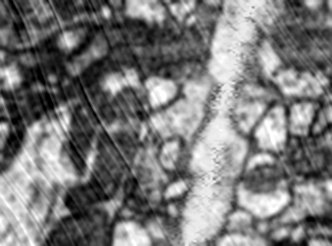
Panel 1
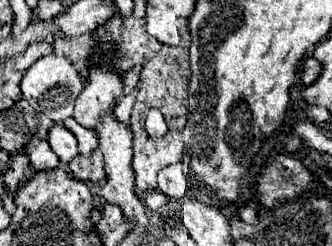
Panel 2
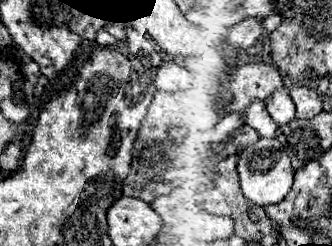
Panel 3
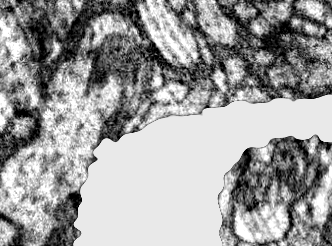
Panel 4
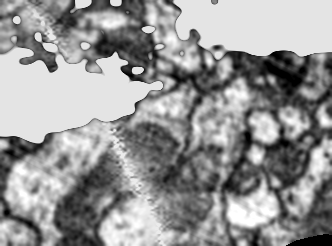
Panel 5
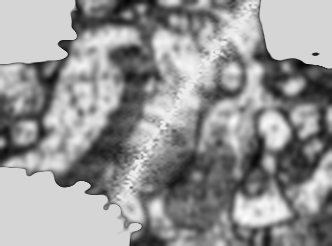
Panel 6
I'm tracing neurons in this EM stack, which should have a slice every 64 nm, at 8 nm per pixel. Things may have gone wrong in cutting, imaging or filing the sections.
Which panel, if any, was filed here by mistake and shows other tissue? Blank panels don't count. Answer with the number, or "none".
none

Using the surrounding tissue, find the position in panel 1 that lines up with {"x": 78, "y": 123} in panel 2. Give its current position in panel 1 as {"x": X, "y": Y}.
{"x": 248, "y": 146}

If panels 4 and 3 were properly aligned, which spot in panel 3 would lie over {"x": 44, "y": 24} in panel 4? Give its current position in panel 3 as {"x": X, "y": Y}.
{"x": 28, "y": 58}

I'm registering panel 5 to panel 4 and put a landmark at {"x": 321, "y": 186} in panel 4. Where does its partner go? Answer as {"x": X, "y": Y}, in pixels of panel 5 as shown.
{"x": 313, "y": 176}

